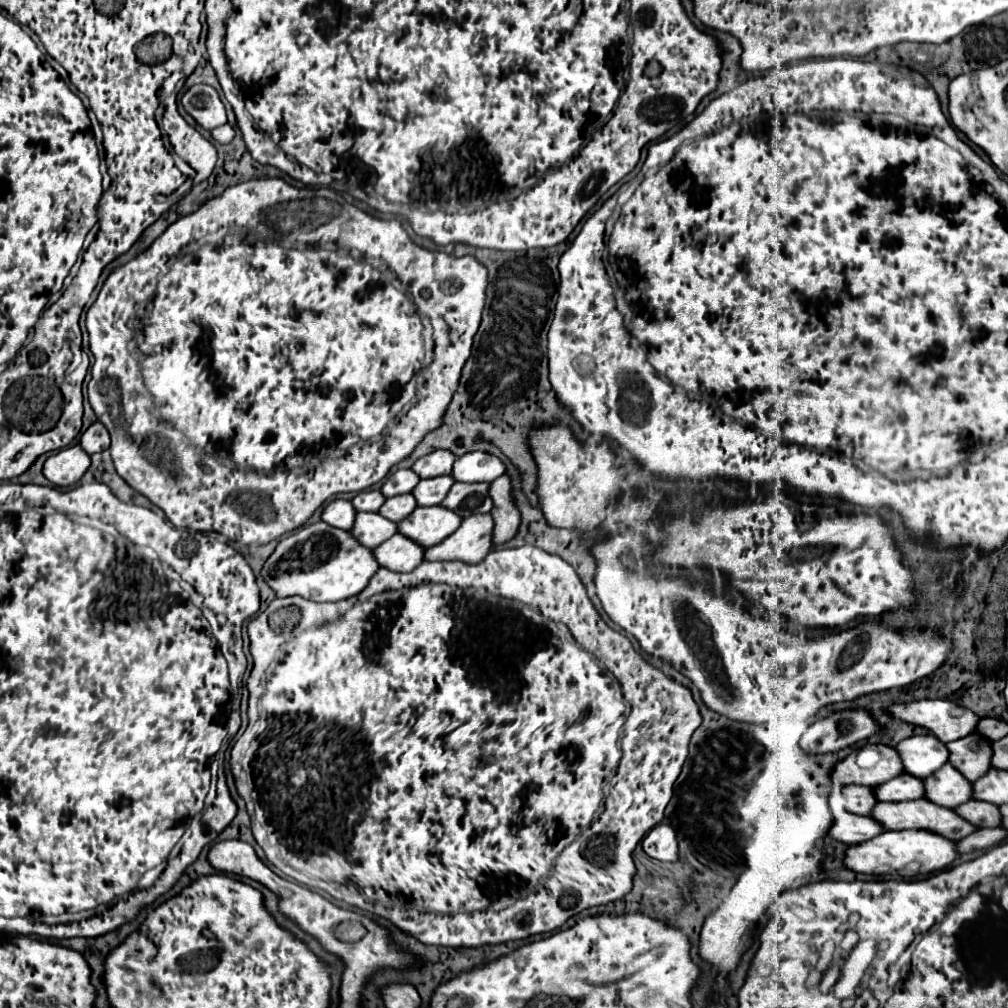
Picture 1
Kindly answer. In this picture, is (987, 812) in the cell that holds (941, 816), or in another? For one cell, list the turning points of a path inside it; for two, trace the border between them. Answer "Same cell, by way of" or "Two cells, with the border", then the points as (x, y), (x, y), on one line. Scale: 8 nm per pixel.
Two cells, with the border (955, 809), (956, 814), (959, 814), (962, 818), (968, 819), (968, 822), (971, 822), (974, 826), (977, 826), (977, 829)

